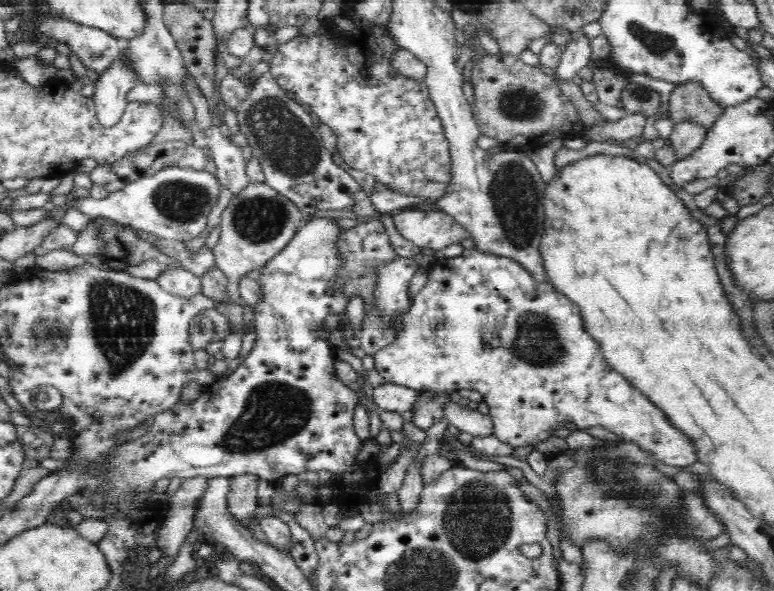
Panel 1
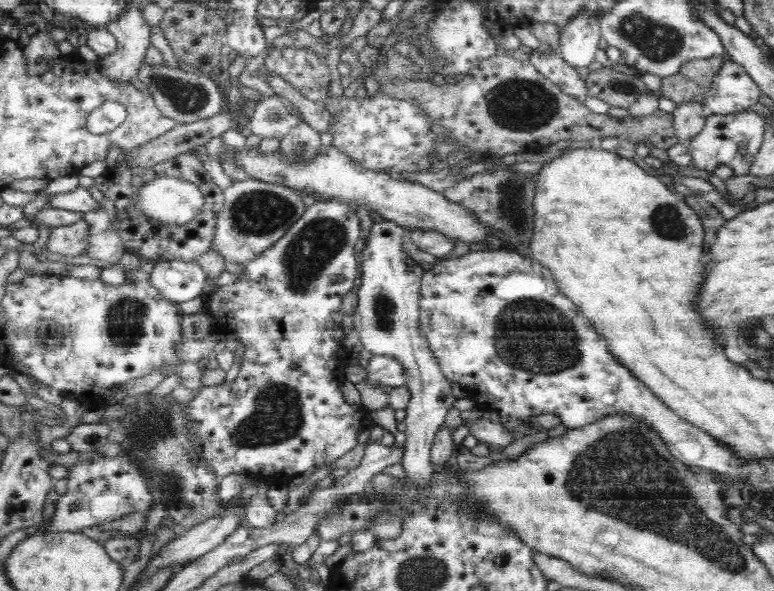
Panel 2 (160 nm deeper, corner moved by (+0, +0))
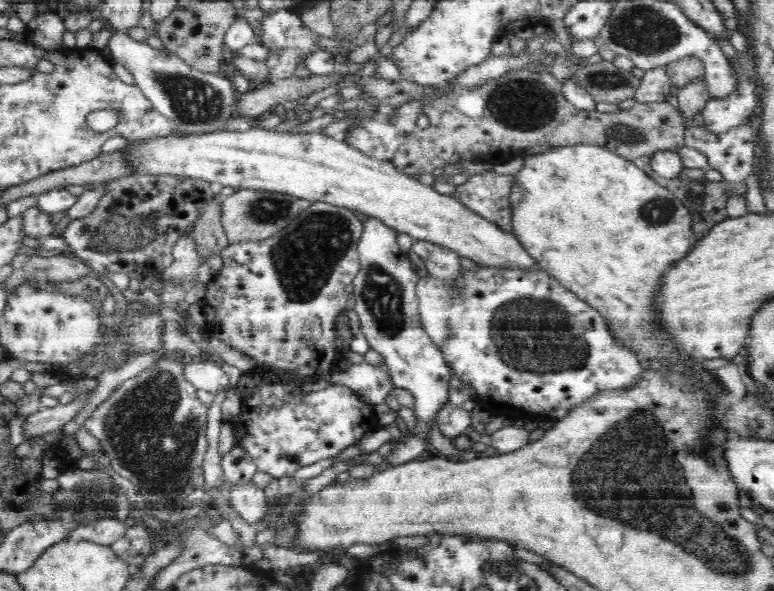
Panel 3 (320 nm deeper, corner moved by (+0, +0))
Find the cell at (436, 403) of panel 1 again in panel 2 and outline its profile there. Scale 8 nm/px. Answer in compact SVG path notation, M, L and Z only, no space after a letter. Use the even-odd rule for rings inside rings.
M379 219L371 226L370 235L359 254L362 275L357 291L358 305L353 312L353 326L359 334L359 348L365 348L374 355L395 358L407 374L405 387L411 399L405 408L408 429L401 464L406 477L422 489L436 472L430 460L434 438L457 398L453 396L451 384L445 380L428 348L428 342L425 342L418 329L421 280L425 270L420 270L421 266L402 249L402 237L407 232L399 224Z

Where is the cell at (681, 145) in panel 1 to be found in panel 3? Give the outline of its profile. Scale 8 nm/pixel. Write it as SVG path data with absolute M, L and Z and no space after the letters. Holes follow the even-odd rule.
M698 78L698 80L688 83L688 86L678 90L678 111L682 114L684 126L694 124L697 114L703 111L708 99L709 92L704 78Z

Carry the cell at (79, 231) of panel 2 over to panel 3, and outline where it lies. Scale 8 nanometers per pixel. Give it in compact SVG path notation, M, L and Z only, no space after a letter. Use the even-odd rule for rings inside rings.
M144 173L120 177L105 184L104 196L100 198L97 210L84 219L72 220L61 232L61 236L73 251L73 255L90 265L102 277L108 272L122 272L129 276L134 274L142 279L150 274L160 275L174 260L172 249L176 241L182 235L192 232L199 212L216 196L210 189L210 182L187 176Z

